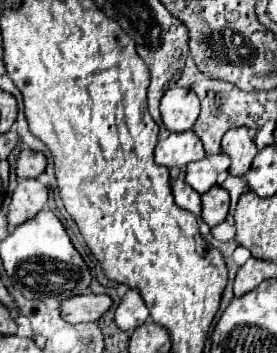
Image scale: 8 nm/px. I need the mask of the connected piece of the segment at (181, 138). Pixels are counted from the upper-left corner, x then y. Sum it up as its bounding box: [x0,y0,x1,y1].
[154,132,206,168]

